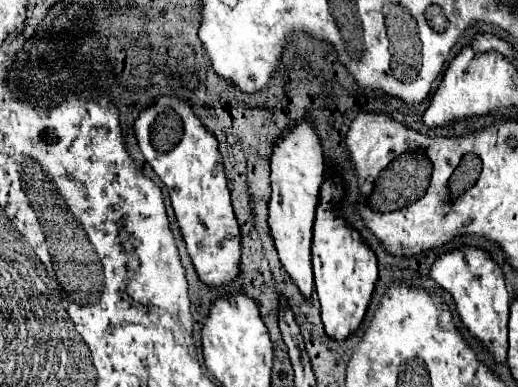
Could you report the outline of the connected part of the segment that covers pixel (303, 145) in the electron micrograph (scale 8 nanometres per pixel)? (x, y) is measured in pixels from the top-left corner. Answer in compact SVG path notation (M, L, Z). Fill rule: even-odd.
M302 122L288 130L274 146L272 158L272 196L268 202L268 226L280 256L280 262L300 294L310 300L314 292L312 274L312 226L316 218L316 206L320 196L320 184L324 180L324 156L320 140L308 122Z

